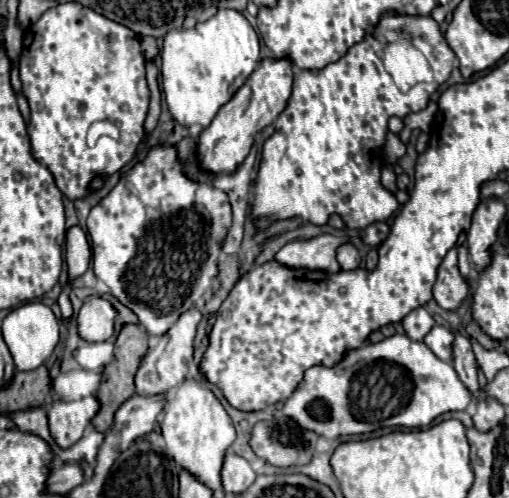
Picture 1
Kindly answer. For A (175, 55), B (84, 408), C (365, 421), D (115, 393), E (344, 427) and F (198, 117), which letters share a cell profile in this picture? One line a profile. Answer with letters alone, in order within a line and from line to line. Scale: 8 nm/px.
A F
B
C E
D

